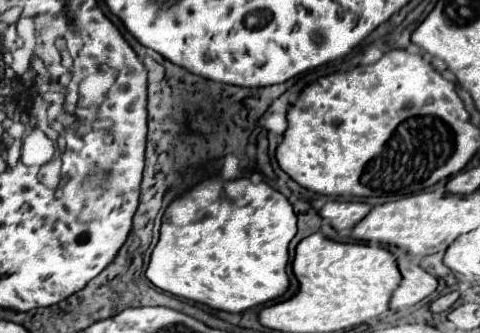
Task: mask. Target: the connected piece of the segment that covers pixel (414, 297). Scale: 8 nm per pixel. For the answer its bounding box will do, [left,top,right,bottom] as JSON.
[390,247,438,309]

